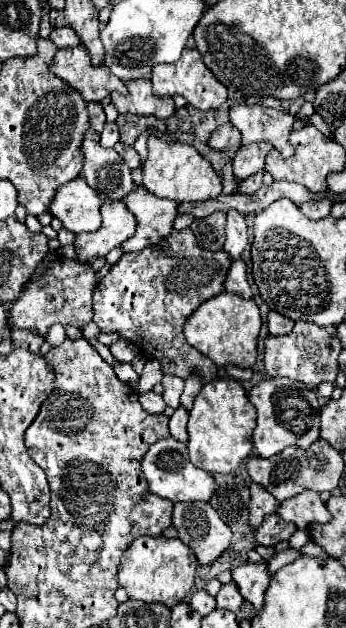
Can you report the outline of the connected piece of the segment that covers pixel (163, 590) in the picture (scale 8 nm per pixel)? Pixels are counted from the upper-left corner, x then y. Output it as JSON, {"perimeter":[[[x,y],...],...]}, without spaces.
{"perimeter":[[[138,537],[122,555],[118,581],[128,591],[130,599],[140,599],[146,603],[162,603],[162,605],[174,607],[192,589],[196,567],[198,567],[196,555],[180,539]]]}

